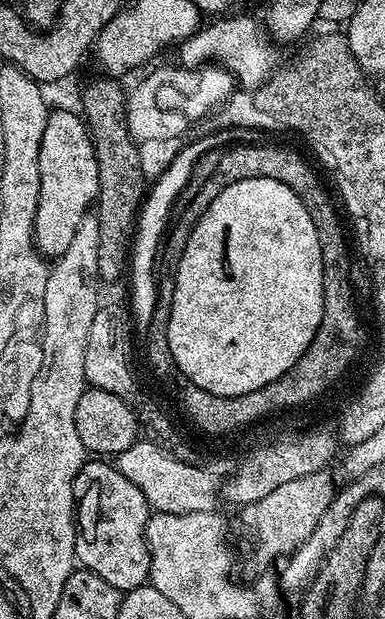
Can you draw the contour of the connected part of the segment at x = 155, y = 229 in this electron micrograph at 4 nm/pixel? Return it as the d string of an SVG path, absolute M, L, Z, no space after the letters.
M204 136L201 140L196 140L193 144L188 144L168 165L164 168L164 173L156 180L156 185L151 185L150 191L145 195L144 203L140 209L138 217L138 227L136 239L130 257L130 276L132 272L132 304L130 312L135 323L148 324L152 320L152 315L156 312L156 276L152 273L152 267L156 264L156 247L160 244L160 235L164 232L164 223L168 220L168 211L172 208L172 203L180 196L180 191L188 184L188 179L192 176L192 171L196 168L196 163L203 158L207 152L212 152L215 148L223 149L224 140L220 136Z

